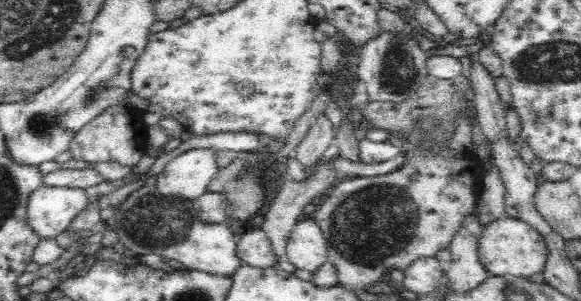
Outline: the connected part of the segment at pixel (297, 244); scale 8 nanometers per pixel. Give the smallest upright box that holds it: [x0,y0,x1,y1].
[286,218,328,272]

